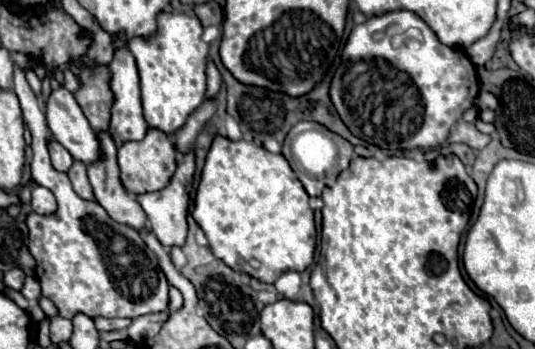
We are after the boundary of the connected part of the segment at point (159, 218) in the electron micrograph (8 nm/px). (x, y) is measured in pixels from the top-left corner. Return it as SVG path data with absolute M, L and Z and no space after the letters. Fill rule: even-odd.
M192 151L182 155L180 161L178 161L178 169L172 177L172 181L168 183L168 187L164 187L162 191L154 191L154 193L144 193L144 195L138 195L138 203L142 205L144 213L148 215L148 223L150 223L150 229L154 231L154 235L158 237L158 241L172 249L172 247L182 247L184 241L186 241L186 233L188 233L188 223L186 223L186 217L188 217L188 201L190 201L190 189L192 189L192 175L194 175L194 155Z

